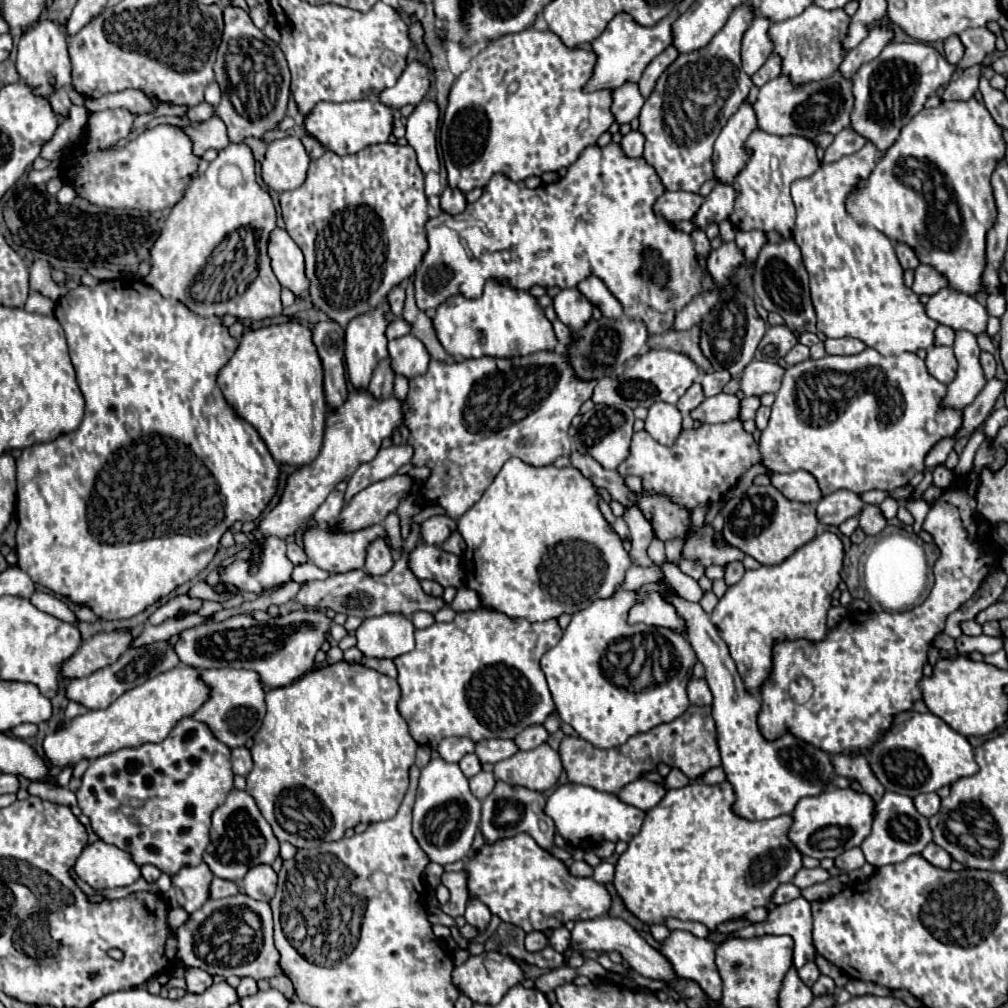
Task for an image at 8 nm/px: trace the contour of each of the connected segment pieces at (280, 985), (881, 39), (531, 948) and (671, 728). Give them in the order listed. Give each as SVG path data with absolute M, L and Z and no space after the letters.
M278 972L274 978L270 978L270 980L268 980L268 984L270 984L272 988L280 990L288 1000L294 996L294 986L292 986L290 978L288 978L284 972Z
M874 28L856 48L852 48L848 54L846 54L846 58L844 58L844 62L840 64L840 72L842 72L842 76L846 76L848 80L850 78L854 78L854 72L862 66L862 64L866 64L866 62L870 62L870 60L874 60L878 54L880 54L880 50L888 44L892 40L892 32L890 30L886 30L886 28Z
M530 932L526 936L526 940L524 940L524 946L526 946L528 952L540 952L540 950L544 950L548 946L548 940L546 940L546 936L542 932Z
M690 706L680 718L668 724L660 724L648 732L636 734L626 744L608 750L594 748L590 742L578 736L564 736L558 752L570 782L592 786L596 790L612 794L618 794L618 790L628 782L638 780L642 772L656 770L658 764L670 764L674 768L680 768L690 780L714 766L720 766L716 726L710 714L710 706Z

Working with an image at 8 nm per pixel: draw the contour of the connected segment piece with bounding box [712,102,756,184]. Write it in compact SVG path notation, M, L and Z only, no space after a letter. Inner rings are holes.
M742 104L742 108L736 110L734 116L726 122L722 132L718 134L714 142L714 178L720 184L730 184L734 176L744 168L746 164L746 150L744 142L746 138L756 130L756 116L752 110L752 104Z

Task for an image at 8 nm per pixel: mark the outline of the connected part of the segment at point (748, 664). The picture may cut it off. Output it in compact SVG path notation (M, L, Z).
M818 534L776 566L746 570L744 578L728 586L712 612L712 624L726 642L736 670L748 692L758 692L772 672L772 646L784 640L820 642L826 638L826 612L832 592L840 584L842 542L836 534Z

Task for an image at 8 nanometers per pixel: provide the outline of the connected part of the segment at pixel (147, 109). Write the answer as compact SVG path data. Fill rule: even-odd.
M122 90L98 100L86 100L86 108L90 112L98 112L106 108L126 108L136 116L140 116L140 114L154 114L156 102L150 100L142 90Z

